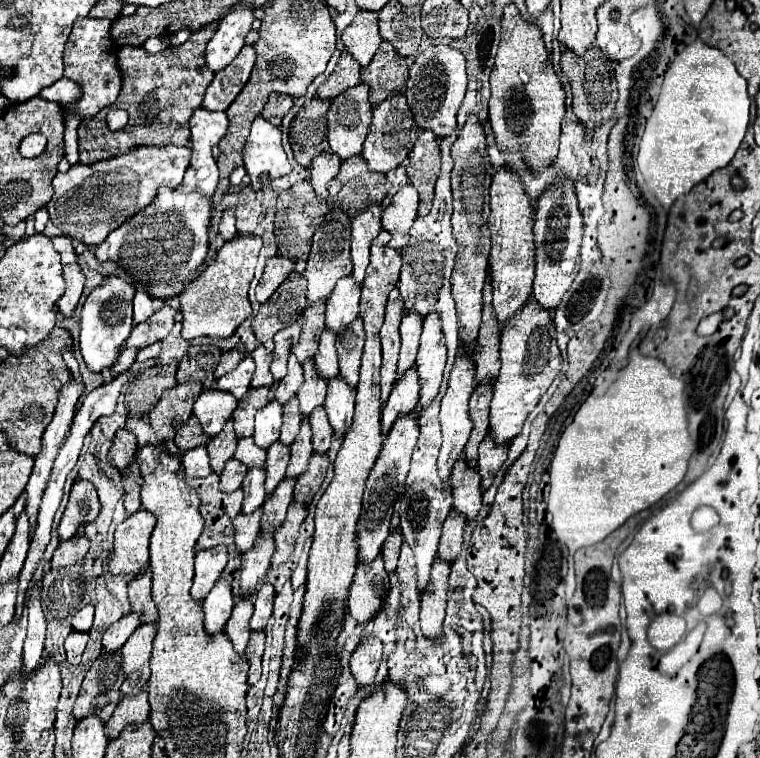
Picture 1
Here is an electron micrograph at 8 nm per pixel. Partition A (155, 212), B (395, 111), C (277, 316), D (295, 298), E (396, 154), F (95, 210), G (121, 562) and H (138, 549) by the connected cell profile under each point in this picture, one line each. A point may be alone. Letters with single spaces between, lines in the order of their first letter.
A
B E
C D
F
G H

